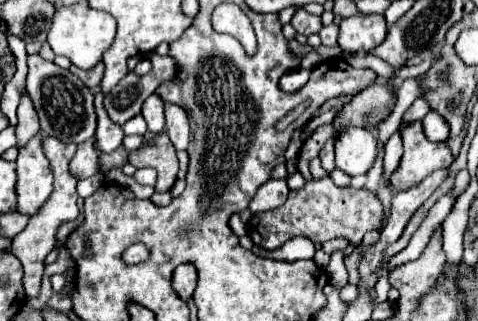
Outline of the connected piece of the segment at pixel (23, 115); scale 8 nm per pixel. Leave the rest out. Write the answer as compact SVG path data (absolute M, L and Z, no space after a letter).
M28 91L22 93L20 105L18 105L18 127L16 127L16 135L18 135L18 147L24 145L34 133L40 131L40 123L38 123L38 115L34 111L32 99L28 97Z

